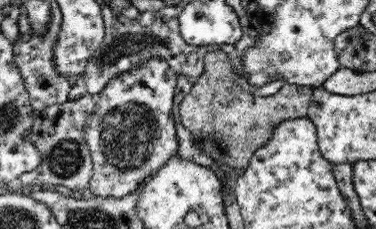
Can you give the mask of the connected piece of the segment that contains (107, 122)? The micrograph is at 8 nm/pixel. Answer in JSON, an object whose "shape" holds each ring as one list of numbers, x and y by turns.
{"shape":[[152,58,139,68,123,72,109,81,102,92,95,96,96,106,85,125,85,140,93,161,93,173,88,184,90,191,100,197,121,198,135,191,140,183,155,175,176,154,175,120,173,115,174,92,178,75,165,60]]}

